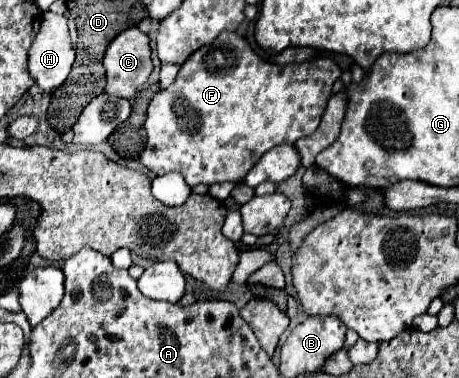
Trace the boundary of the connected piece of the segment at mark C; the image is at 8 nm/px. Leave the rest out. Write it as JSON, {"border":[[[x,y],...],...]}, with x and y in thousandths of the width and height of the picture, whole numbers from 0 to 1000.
{"border":[[[298,69],[268,79],[237,116],[237,127],[229,138],[229,153],[224,153],[224,169],[229,169],[229,185],[233,185],[233,228],[229,228],[229,243],[242,249],[242,254],[259,254],[259,259],[285,265],[298,249],[298,238],[312,228],[312,217],[325,206],[329,185],[333,185],[325,95],[312,90]]]}

